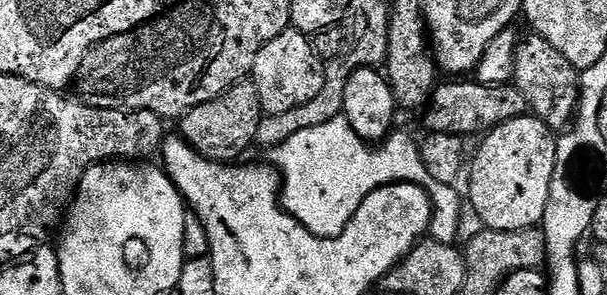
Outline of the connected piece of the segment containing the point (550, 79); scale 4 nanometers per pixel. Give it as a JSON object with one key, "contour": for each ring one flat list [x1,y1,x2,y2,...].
{"contour":[[530,33,528,37,518,41,512,85,525,97,529,110,536,117,543,119,554,131,564,131,577,112,579,71,563,52,559,52,559,48,551,48,551,44,538,34]]}

